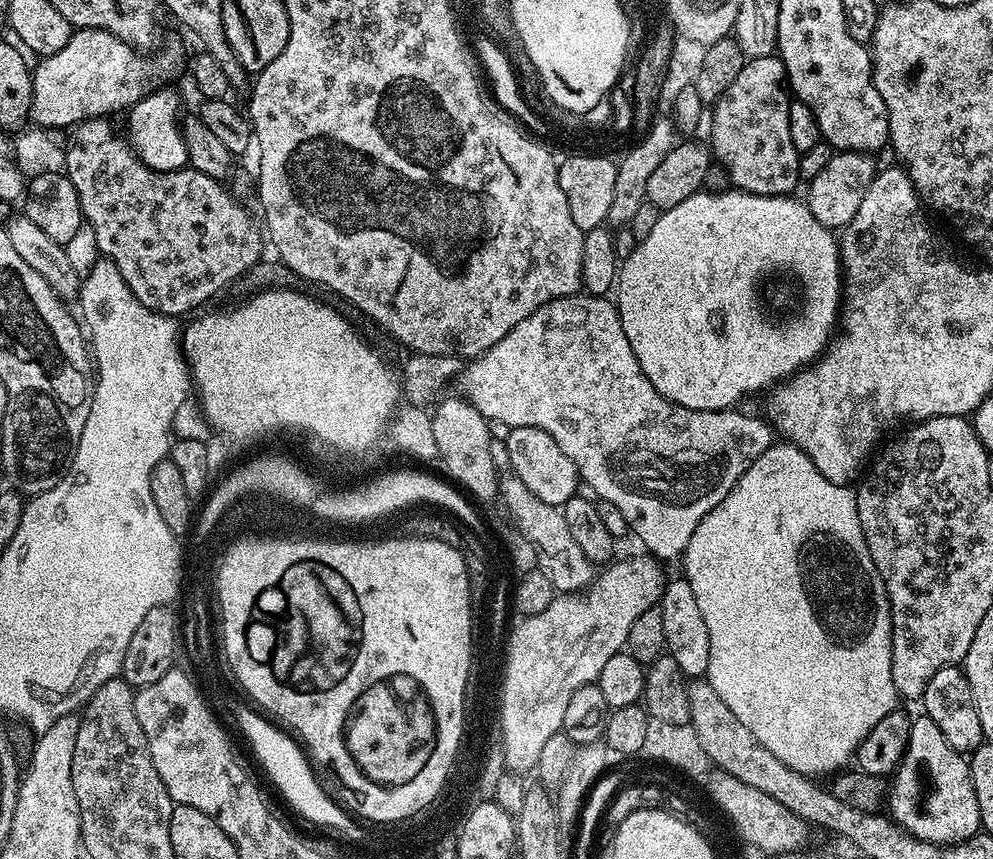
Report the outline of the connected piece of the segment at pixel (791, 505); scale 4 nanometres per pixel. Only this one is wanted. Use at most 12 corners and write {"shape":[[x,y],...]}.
{"shape":[[776,442],[682,563],[790,771],[897,711],[856,493]]}

